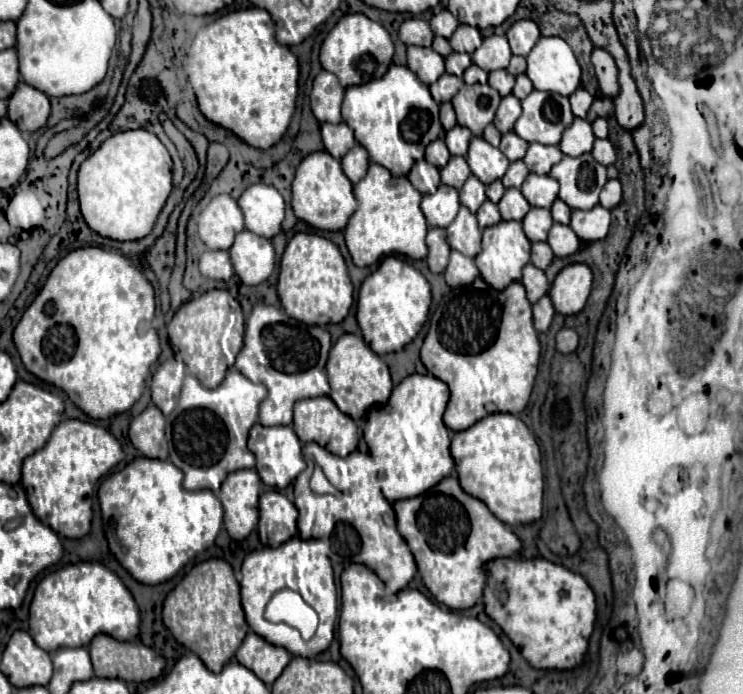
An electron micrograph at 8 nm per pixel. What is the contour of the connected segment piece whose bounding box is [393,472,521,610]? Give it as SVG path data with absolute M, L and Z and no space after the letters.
M455 472L447 476L443 484L431 488L431 494L399 500L393 508L397 514L397 530L415 556L423 584L435 600L447 608L473 608L477 600L481 600L487 582L483 564L495 558L511 558L521 552L521 542L511 526L493 516L483 502L467 496Z

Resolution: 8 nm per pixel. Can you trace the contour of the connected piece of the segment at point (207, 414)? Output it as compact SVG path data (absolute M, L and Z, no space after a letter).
M231 368L223 384L209 390L191 374L185 376L181 398L171 412L171 452L169 460L183 470L183 486L187 490L217 492L227 474L255 466L255 456L247 450L247 436L257 422L259 404L265 400L267 388L247 380L237 368Z

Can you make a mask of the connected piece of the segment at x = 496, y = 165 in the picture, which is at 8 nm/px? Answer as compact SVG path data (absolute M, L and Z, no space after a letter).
M471 138L471 148L469 148L469 154L467 154L467 162L469 162L471 172L485 186L489 186L493 180L503 178L503 174L509 168L507 156L499 148L487 144L487 140L483 140L483 138Z

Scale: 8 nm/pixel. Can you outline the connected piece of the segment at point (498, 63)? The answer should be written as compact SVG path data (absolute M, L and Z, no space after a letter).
M489 36L483 40L483 44L473 52L471 60L487 70L487 72L493 72L493 70L499 70L499 68L507 68L509 60L511 60L511 50L509 50L509 44L507 44L507 38L505 36Z

